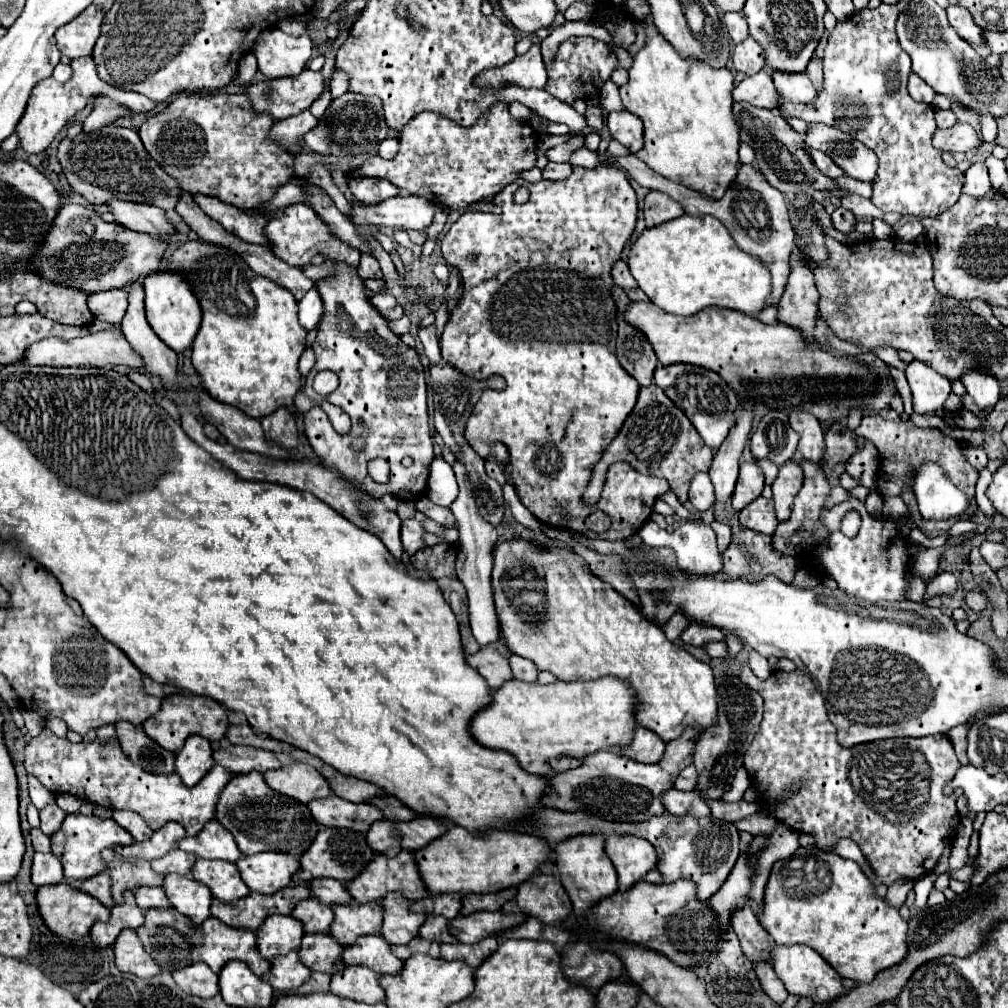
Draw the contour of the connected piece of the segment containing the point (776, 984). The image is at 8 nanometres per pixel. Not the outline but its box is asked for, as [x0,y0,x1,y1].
[753,960,789,1004]

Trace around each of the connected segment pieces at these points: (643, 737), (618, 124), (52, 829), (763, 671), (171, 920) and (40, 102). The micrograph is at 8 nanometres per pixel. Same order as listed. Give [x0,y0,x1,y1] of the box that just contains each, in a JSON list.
[[617,726,665,764],[607,112,643,152],[41,804,67,836],[747,650,771,678],[137,908,271,976],[15,56,157,154]]

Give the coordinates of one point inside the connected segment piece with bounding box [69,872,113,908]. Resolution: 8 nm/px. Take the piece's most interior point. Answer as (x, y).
(99, 886)

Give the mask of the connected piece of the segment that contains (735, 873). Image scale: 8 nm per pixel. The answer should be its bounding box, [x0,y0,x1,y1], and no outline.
[709,854,751,930]

